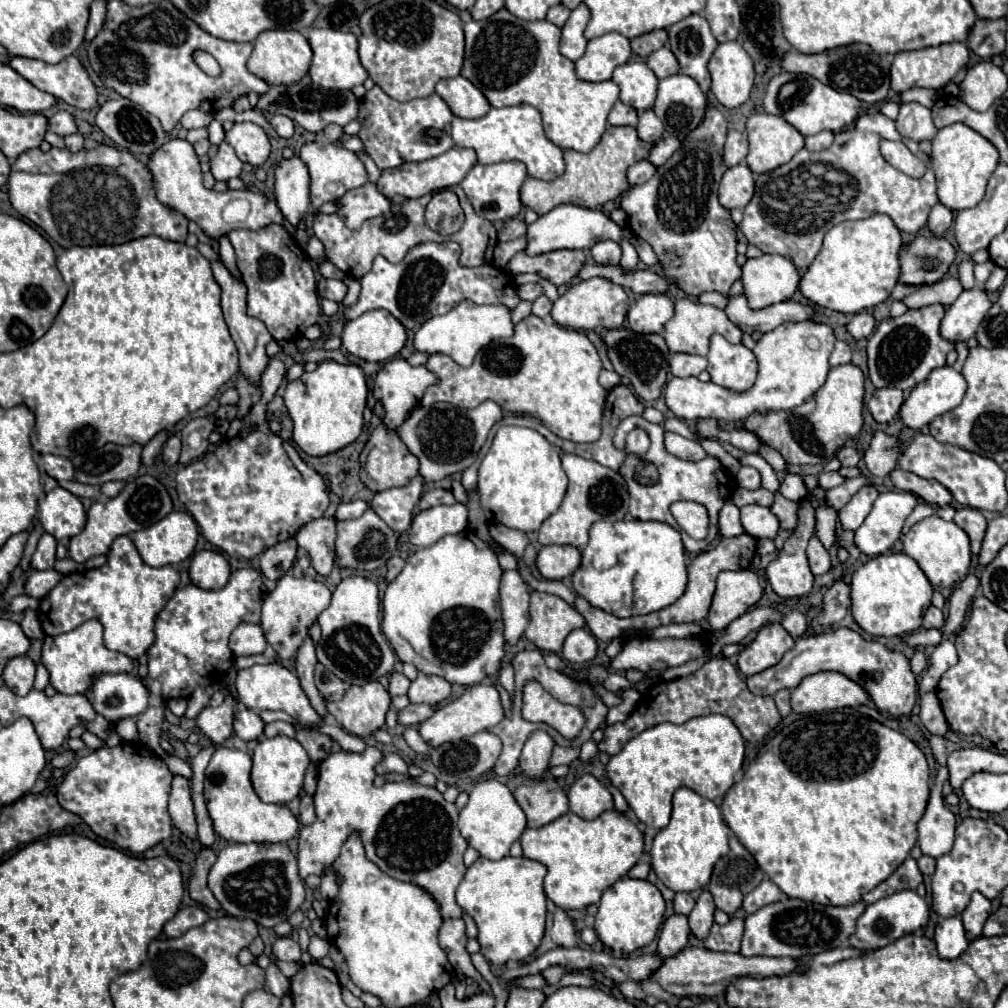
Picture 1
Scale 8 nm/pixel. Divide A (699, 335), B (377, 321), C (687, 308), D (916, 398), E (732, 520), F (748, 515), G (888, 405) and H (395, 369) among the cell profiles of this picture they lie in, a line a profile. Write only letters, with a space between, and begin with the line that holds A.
A C
B
D
E
F
G
H

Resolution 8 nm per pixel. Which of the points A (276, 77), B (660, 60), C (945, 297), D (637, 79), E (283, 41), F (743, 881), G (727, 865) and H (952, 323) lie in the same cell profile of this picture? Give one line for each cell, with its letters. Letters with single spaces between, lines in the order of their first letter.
A E
B
C
D
F G
H

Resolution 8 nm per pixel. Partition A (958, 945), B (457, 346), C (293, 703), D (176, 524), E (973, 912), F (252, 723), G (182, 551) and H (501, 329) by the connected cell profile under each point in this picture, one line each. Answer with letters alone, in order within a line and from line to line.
A
B H
C
D G
E
F

